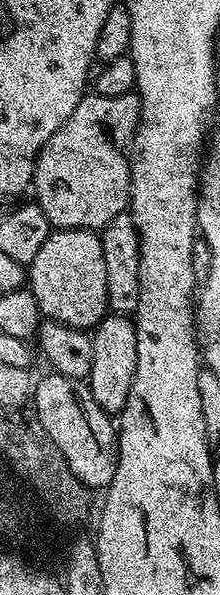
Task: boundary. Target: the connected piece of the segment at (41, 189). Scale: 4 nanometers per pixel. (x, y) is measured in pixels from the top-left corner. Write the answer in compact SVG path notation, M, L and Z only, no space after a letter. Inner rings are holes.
M130 92L117 98L84 95L83 101L49 138L35 159L34 203L49 218L52 229L102 230L117 214L128 211L131 198L131 166L111 136L134 137L139 126L139 97Z

